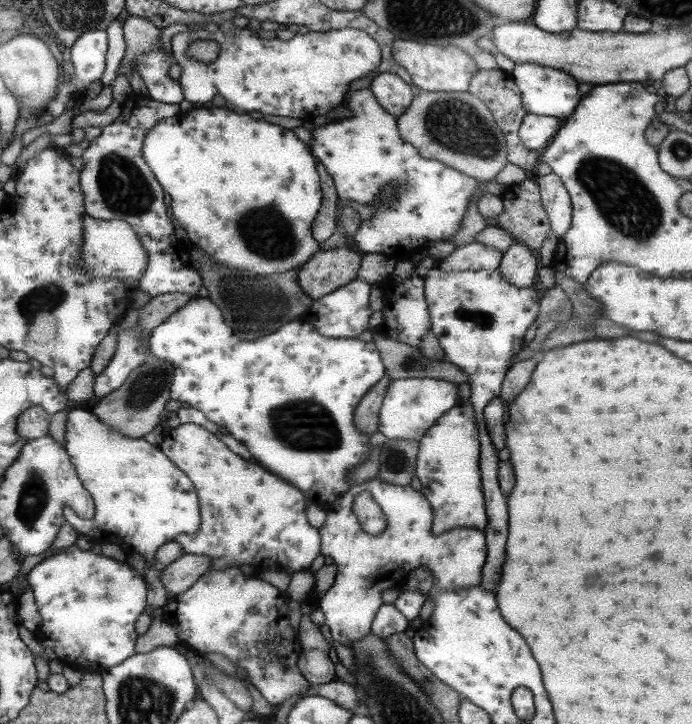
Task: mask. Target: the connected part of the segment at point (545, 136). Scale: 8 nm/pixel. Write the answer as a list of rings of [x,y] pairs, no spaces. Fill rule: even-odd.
[[[528,112],[519,133],[522,144],[529,150],[540,152],[540,148],[547,148],[548,142],[557,137],[558,124],[558,118]]]

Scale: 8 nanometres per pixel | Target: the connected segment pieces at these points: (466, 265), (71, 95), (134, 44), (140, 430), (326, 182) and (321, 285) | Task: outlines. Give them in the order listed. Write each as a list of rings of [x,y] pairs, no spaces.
[[[476,241],[456,247],[448,258],[439,262],[439,267],[446,272],[494,271],[501,266],[503,258],[496,248]]]
[[[93,30],[81,34],[70,50],[70,60],[74,65],[74,76],[67,78],[62,84],[61,92],[52,101],[42,105],[42,115],[50,114],[55,119],[60,117],[70,102],[79,104],[83,101],[84,90],[90,82],[101,80],[104,66],[106,66],[106,40],[104,30]]]
[[[128,15],[123,23],[123,35],[126,42],[125,58],[118,74],[130,74],[129,63],[140,56],[156,48],[160,42],[161,28],[152,24],[146,18],[136,15]]]
[[[151,355],[145,364],[133,370],[120,389],[96,400],[90,409],[102,422],[114,426],[114,430],[121,431],[130,438],[143,438],[144,434],[160,425],[160,414],[166,412],[165,403],[171,400],[173,380],[174,364]]]
[[[318,164],[318,172],[320,172],[320,182],[322,182],[322,192],[324,194],[321,204],[322,208],[320,208],[318,215],[314,219],[311,231],[313,237],[322,244],[334,234],[334,229],[338,227],[336,204],[339,197],[337,196],[337,189],[332,180],[332,175],[328,174],[322,164]]]
[[[348,246],[321,249],[298,269],[298,284],[308,297],[318,300],[356,279],[363,260],[360,252],[350,252]]]

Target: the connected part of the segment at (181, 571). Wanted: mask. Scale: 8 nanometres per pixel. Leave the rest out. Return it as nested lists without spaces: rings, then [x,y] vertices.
[[[186,554],[169,564],[161,575],[168,588],[167,603],[176,601],[213,566],[213,559],[202,554]]]

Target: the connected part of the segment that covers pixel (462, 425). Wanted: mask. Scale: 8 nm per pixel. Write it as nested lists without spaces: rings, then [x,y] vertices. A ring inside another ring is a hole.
[[[467,401],[462,402],[462,406],[450,408],[449,412],[442,416],[421,438],[419,446],[416,475],[422,484],[422,493],[433,507],[433,533],[440,535],[450,528],[464,526],[475,527],[484,532],[488,515],[486,515],[484,506],[484,489],[480,470],[480,440],[478,440],[478,422],[474,416],[474,406]]]

